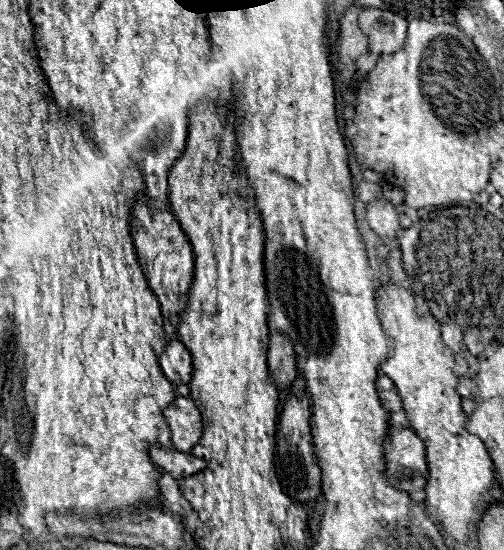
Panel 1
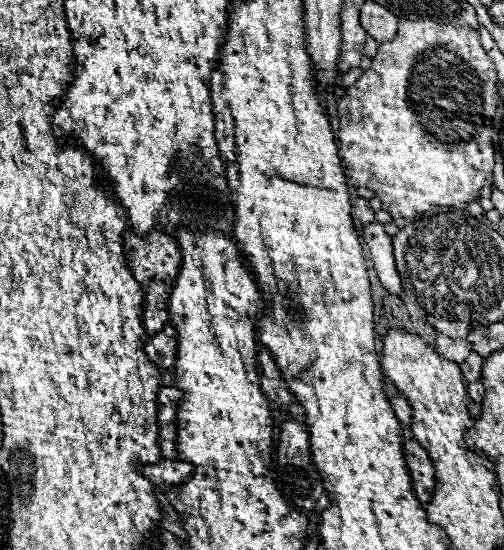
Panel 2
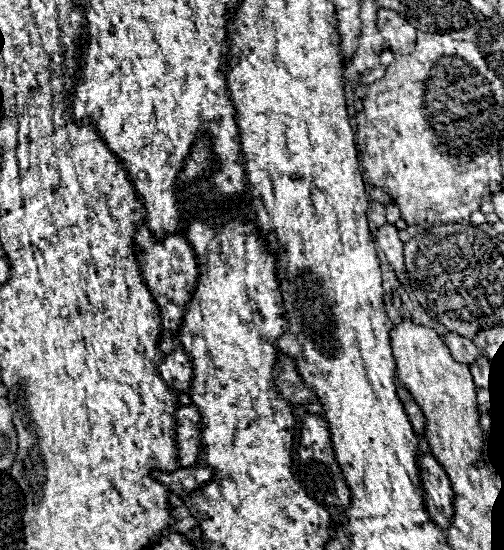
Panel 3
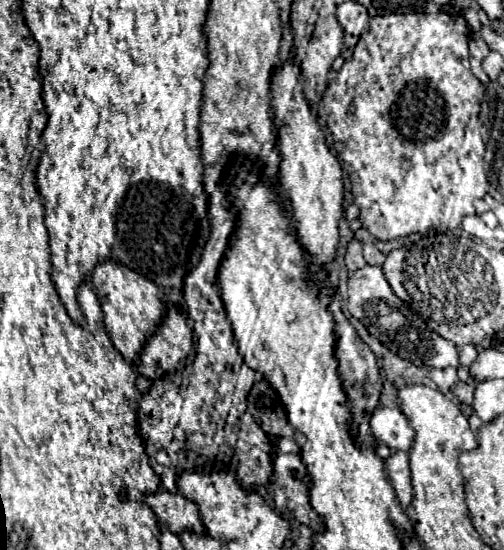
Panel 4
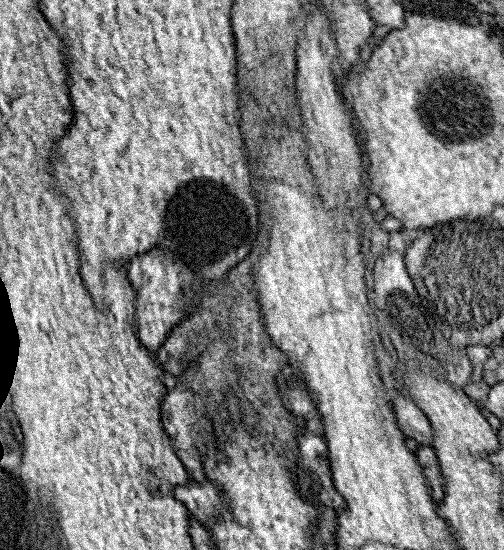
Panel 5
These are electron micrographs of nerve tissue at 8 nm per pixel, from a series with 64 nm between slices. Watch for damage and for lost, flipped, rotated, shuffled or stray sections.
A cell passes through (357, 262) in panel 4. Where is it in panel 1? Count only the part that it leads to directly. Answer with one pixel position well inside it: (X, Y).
(369, 191)

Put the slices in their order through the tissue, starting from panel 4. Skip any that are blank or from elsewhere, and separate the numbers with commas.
4, 5, 2, 3, 1

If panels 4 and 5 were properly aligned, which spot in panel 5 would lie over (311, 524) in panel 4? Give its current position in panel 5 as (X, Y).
(335, 508)

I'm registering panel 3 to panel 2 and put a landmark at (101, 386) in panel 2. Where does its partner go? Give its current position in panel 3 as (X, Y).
(116, 401)

